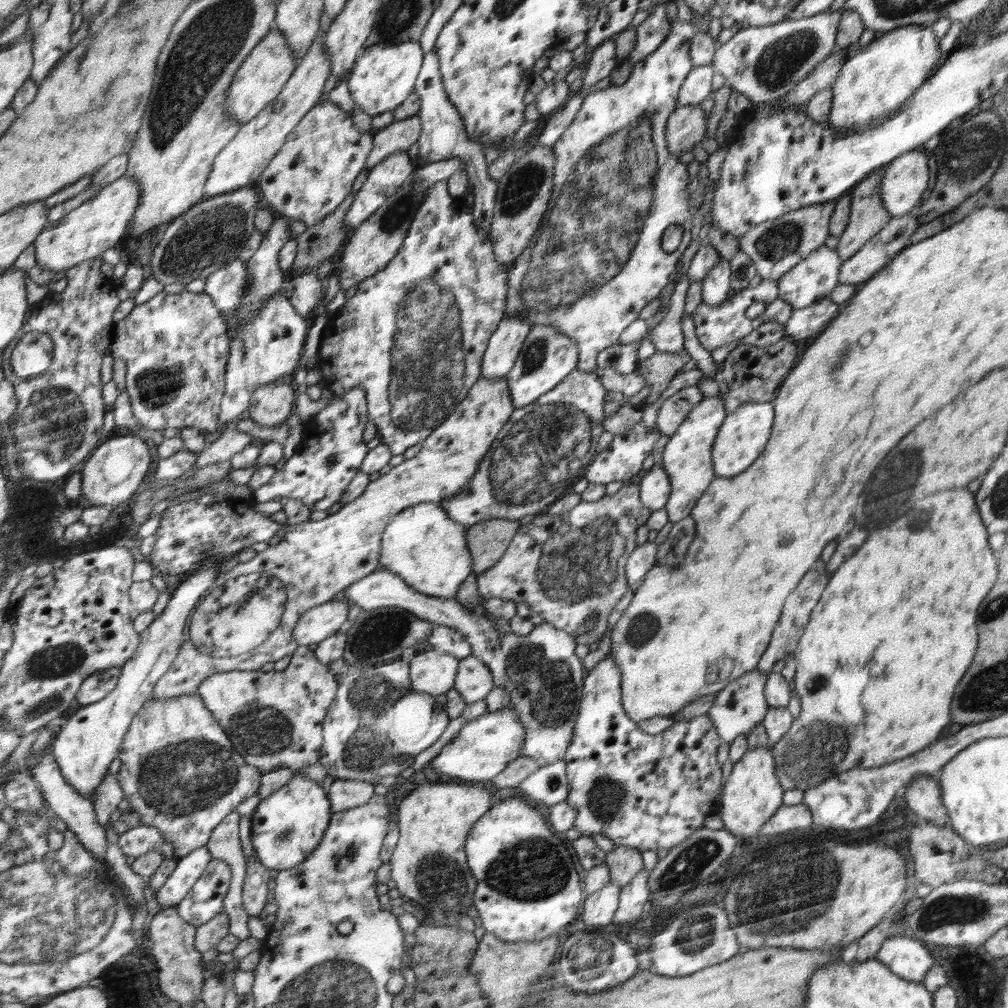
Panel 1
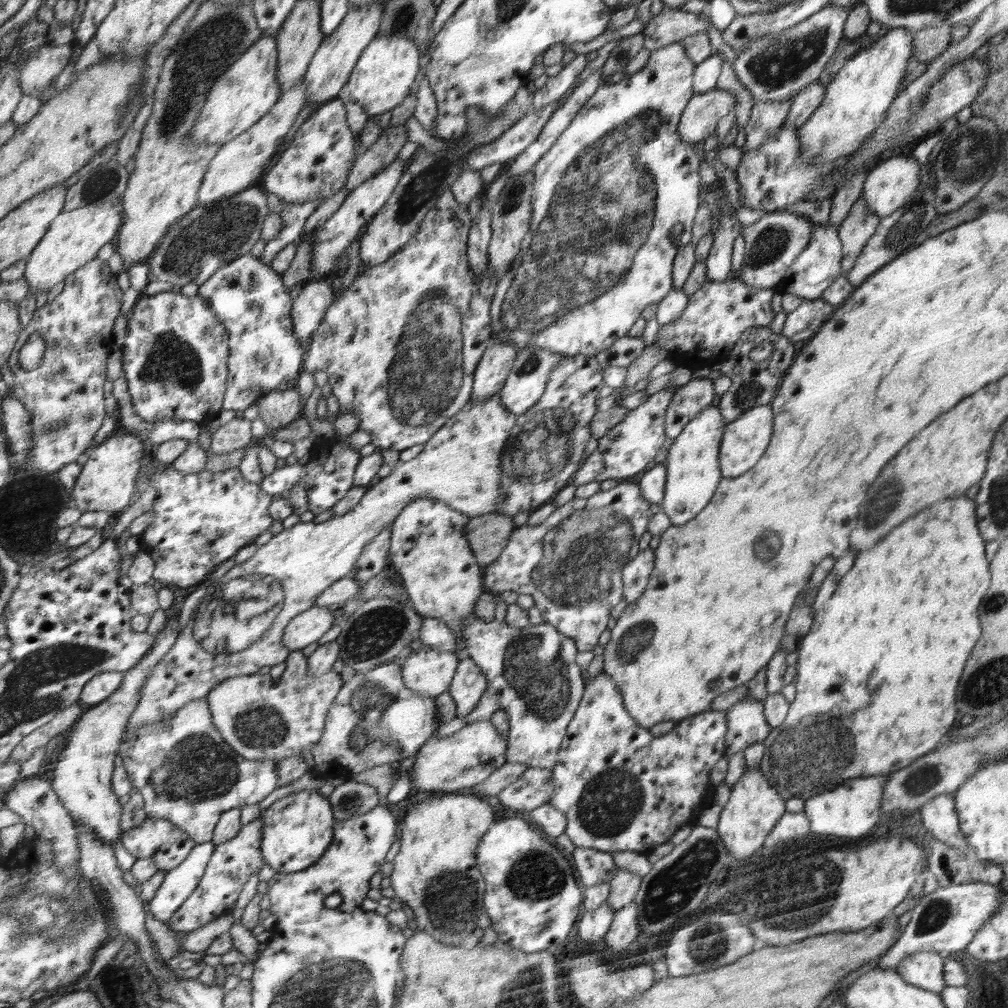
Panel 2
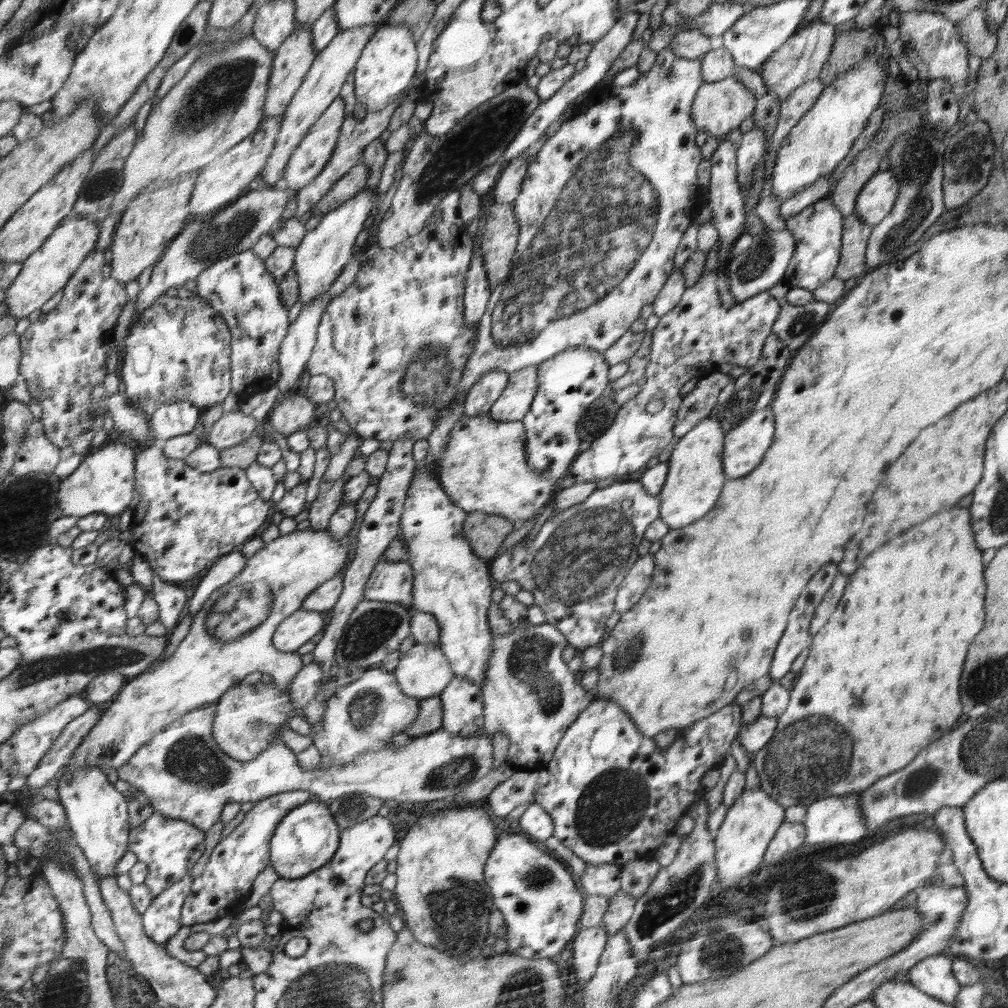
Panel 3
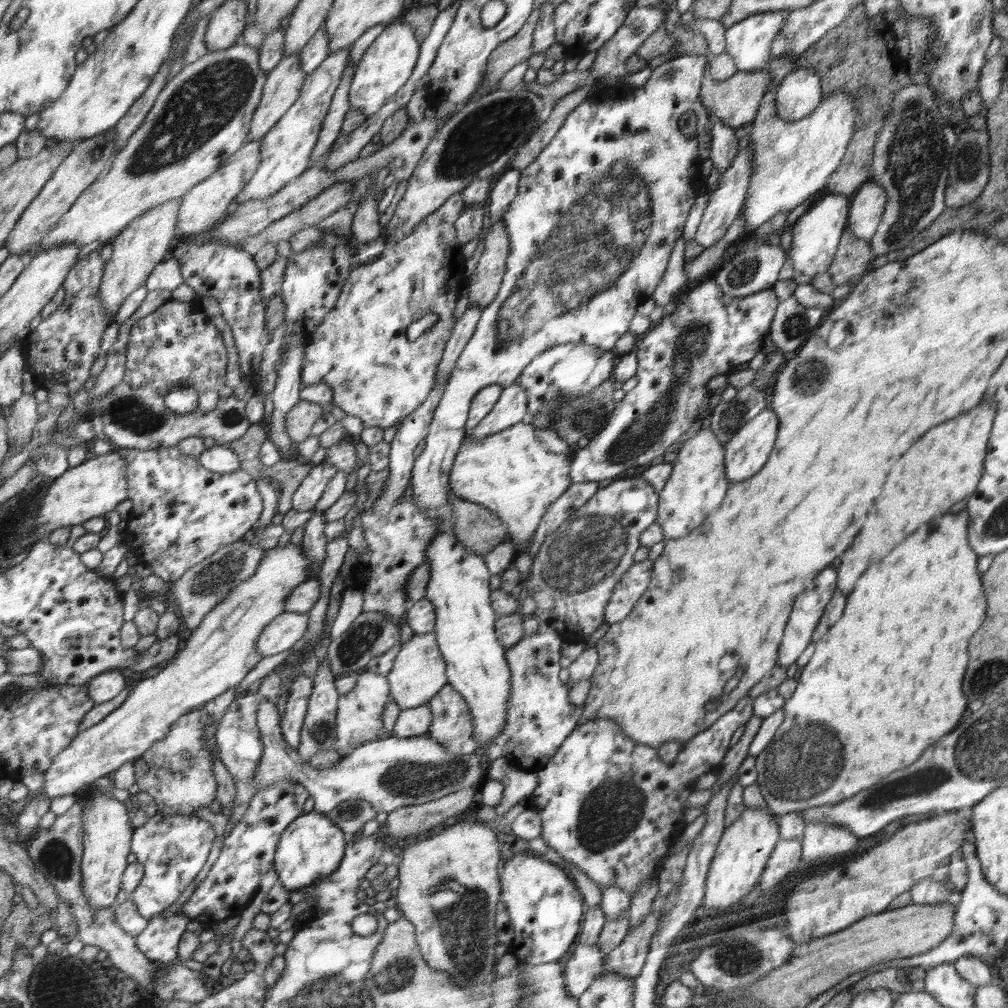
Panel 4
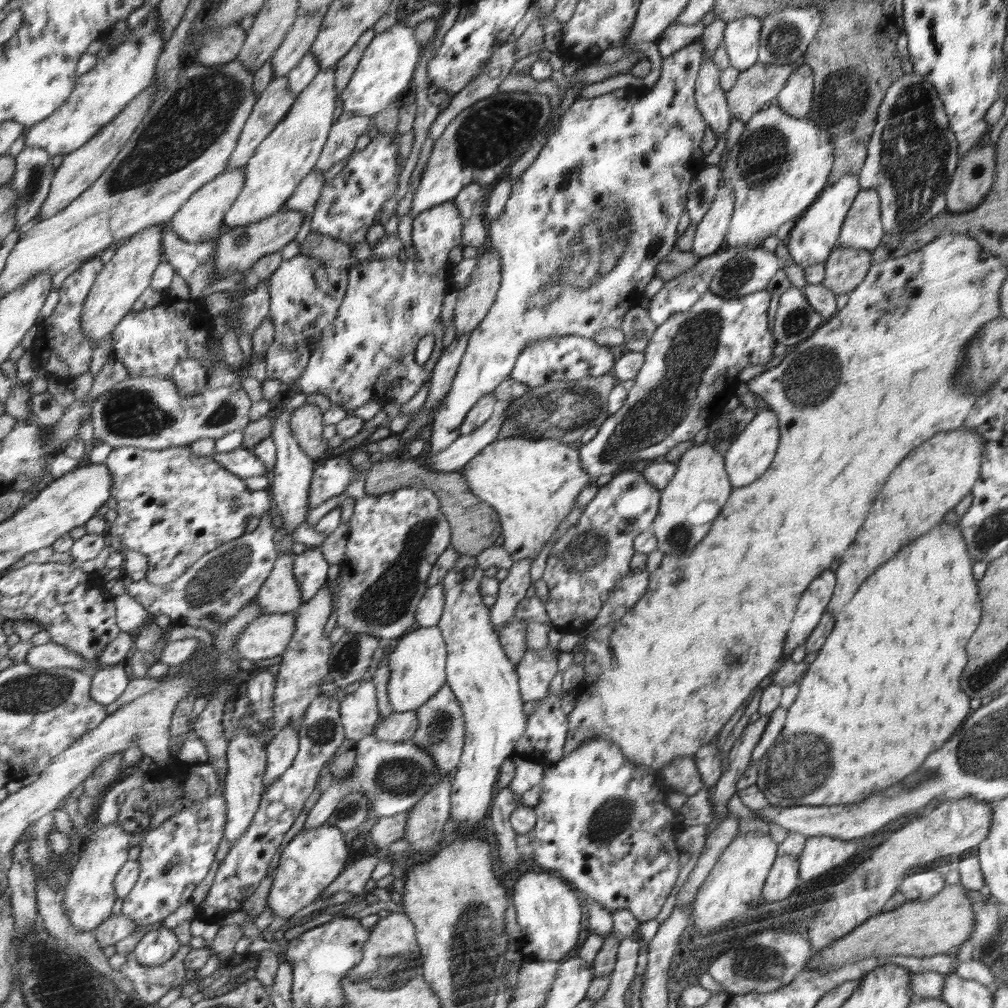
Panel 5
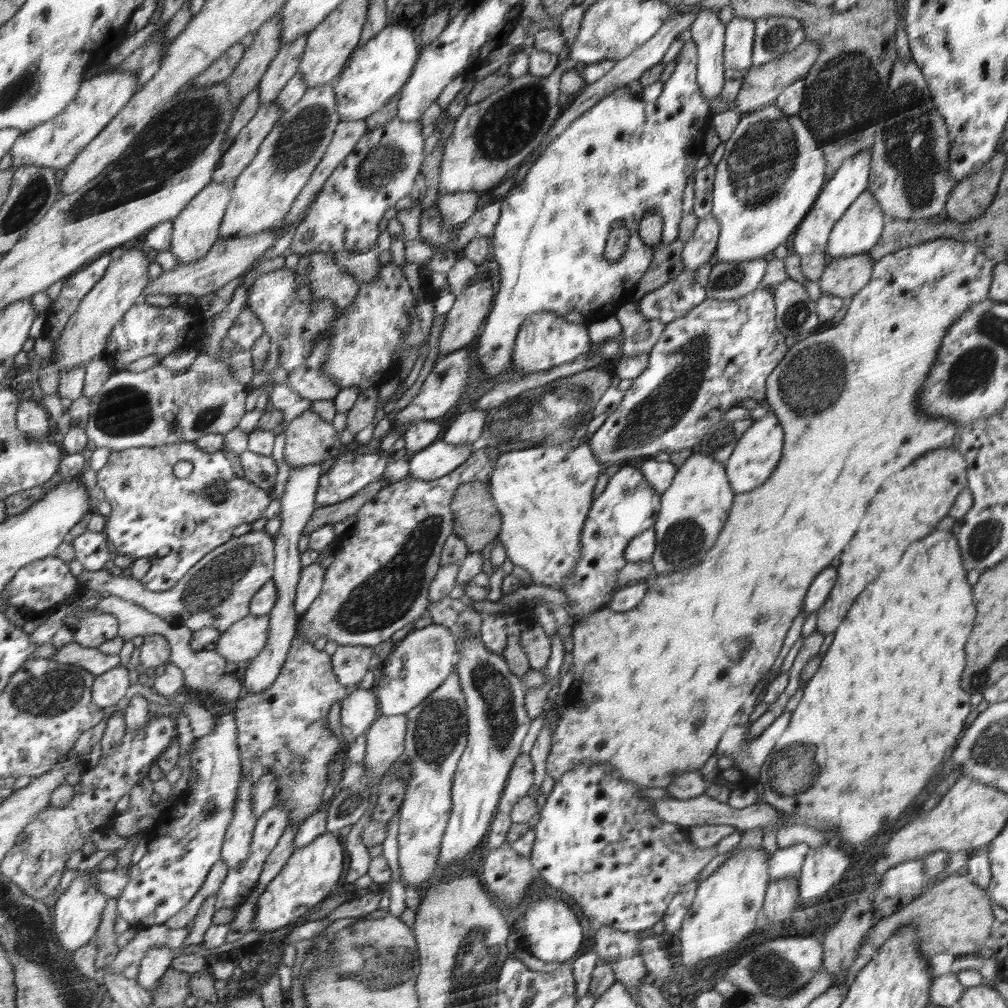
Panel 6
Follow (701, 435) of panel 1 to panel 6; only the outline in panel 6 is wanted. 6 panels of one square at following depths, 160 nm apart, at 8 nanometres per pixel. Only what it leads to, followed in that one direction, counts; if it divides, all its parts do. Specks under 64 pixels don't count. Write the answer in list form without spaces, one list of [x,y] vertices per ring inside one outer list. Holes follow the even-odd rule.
[[[703,452],[693,453],[677,469],[670,486],[662,493],[662,508],[652,526],[655,550],[650,560],[659,576],[685,576],[688,570],[700,564],[704,554],[712,548],[734,500],[735,490],[730,488],[728,479],[722,462]]]

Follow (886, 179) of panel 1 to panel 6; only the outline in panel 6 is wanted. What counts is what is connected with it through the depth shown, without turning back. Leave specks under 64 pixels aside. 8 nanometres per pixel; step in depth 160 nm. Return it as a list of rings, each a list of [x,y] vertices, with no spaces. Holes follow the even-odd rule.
[[[866,191],[859,198],[856,198],[855,203],[847,209],[838,224],[831,230],[830,240],[825,249],[828,259],[869,252],[882,239],[887,220],[878,200],[869,191]]]

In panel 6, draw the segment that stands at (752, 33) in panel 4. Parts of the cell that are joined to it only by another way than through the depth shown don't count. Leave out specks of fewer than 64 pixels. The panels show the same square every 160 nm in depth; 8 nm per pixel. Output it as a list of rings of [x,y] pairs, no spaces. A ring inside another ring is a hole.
[[[734,17],[725,26],[723,46],[724,70],[744,71],[750,69],[754,59],[755,21]]]

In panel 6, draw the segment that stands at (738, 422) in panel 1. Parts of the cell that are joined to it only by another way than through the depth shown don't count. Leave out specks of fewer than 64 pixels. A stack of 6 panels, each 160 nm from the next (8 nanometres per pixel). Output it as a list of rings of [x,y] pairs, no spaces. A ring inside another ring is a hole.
[[[770,411],[766,416],[753,421],[750,428],[736,441],[730,458],[725,462],[728,466],[728,478],[735,491],[738,494],[747,493],[766,482],[782,456],[783,446],[783,428],[774,412]]]

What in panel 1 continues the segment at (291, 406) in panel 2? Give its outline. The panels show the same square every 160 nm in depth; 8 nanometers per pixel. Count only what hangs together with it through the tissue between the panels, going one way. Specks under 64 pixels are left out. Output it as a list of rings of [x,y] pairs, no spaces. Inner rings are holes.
[[[290,381],[271,382],[253,394],[248,408],[249,418],[259,425],[276,426],[292,414],[294,400],[296,394],[290,388]]]

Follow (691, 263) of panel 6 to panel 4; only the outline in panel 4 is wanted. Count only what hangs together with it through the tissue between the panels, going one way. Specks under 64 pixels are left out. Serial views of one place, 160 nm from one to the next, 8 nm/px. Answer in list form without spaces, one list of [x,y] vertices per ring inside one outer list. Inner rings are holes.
[[[748,145],[737,152],[730,168],[728,168],[724,174],[720,175],[718,189],[709,198],[709,205],[704,209],[698,230],[695,234],[696,241],[700,246],[708,248],[715,242],[718,242],[718,240],[726,234],[732,222],[736,220],[744,204],[750,177],[753,173],[753,164],[751,160],[753,160],[753,152],[751,151],[751,146]]]

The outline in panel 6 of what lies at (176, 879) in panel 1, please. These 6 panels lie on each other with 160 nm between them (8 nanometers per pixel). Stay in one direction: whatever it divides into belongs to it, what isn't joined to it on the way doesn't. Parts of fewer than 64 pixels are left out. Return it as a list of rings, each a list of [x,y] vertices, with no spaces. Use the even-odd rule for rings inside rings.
[[[152,947],[144,954],[138,966],[137,983],[152,992],[175,959],[173,950],[166,947]]]

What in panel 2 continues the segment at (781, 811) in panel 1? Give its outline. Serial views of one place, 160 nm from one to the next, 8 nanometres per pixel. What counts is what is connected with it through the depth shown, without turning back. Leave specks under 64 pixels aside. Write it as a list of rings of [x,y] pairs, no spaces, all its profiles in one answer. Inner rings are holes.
[[[787,812],[764,839],[763,847],[773,847],[810,832],[810,819],[803,812]]]

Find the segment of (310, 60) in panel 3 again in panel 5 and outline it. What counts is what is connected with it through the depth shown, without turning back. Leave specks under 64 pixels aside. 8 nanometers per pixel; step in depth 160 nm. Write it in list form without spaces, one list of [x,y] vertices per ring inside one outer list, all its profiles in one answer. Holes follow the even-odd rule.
[[[273,78],[255,103],[227,166],[244,168],[258,146],[287,117],[294,103],[295,96],[288,86],[288,78]]]

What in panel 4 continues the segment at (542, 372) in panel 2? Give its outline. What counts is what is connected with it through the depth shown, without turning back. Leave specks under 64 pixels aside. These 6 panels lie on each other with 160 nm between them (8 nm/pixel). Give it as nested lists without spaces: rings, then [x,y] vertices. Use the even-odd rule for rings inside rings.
[[[518,383],[502,388],[492,410],[473,428],[467,439],[482,440],[518,424],[527,415],[527,390]]]

